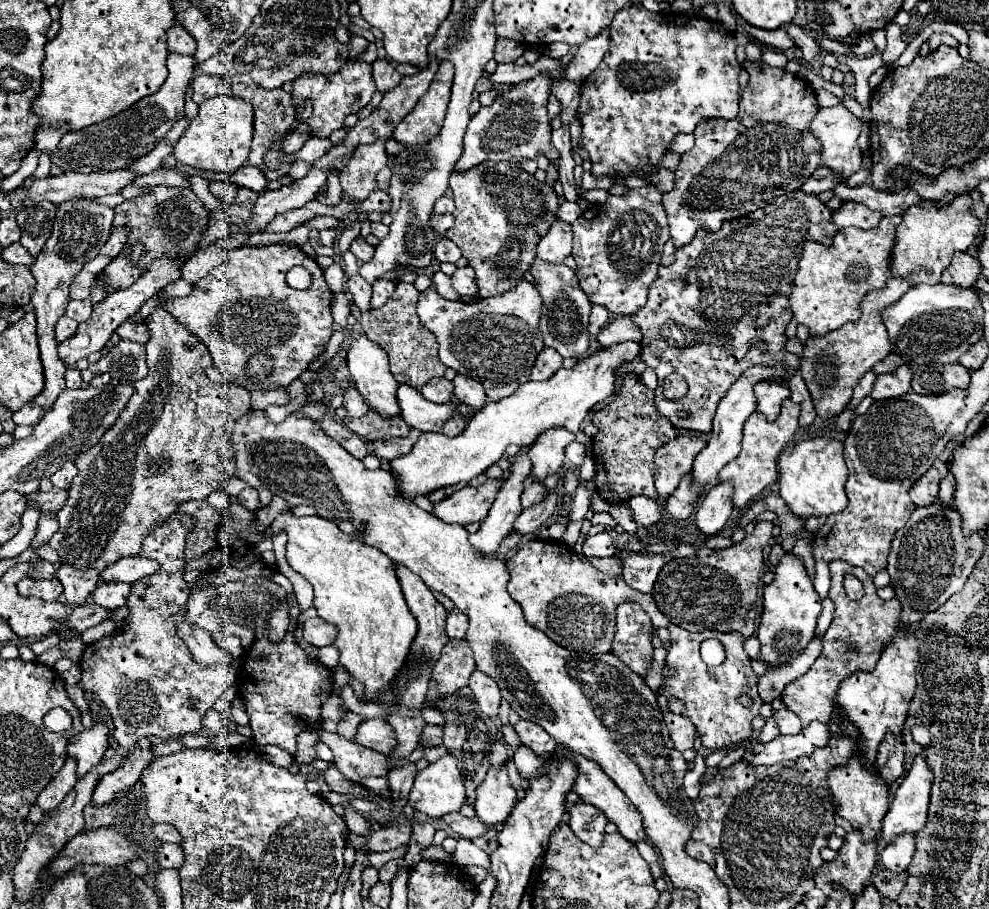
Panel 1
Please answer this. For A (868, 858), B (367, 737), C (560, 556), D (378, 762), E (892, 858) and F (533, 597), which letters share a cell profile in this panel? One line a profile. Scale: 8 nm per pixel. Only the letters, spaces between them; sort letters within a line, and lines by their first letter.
A
B
C F
D
E

